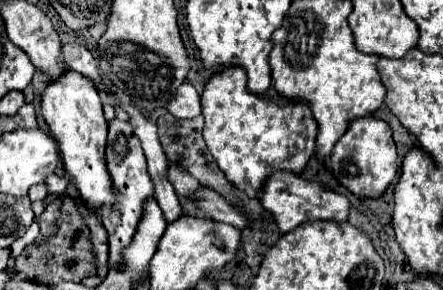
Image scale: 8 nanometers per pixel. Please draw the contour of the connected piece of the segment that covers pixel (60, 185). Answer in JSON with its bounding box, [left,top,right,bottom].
[46,174,68,194]

